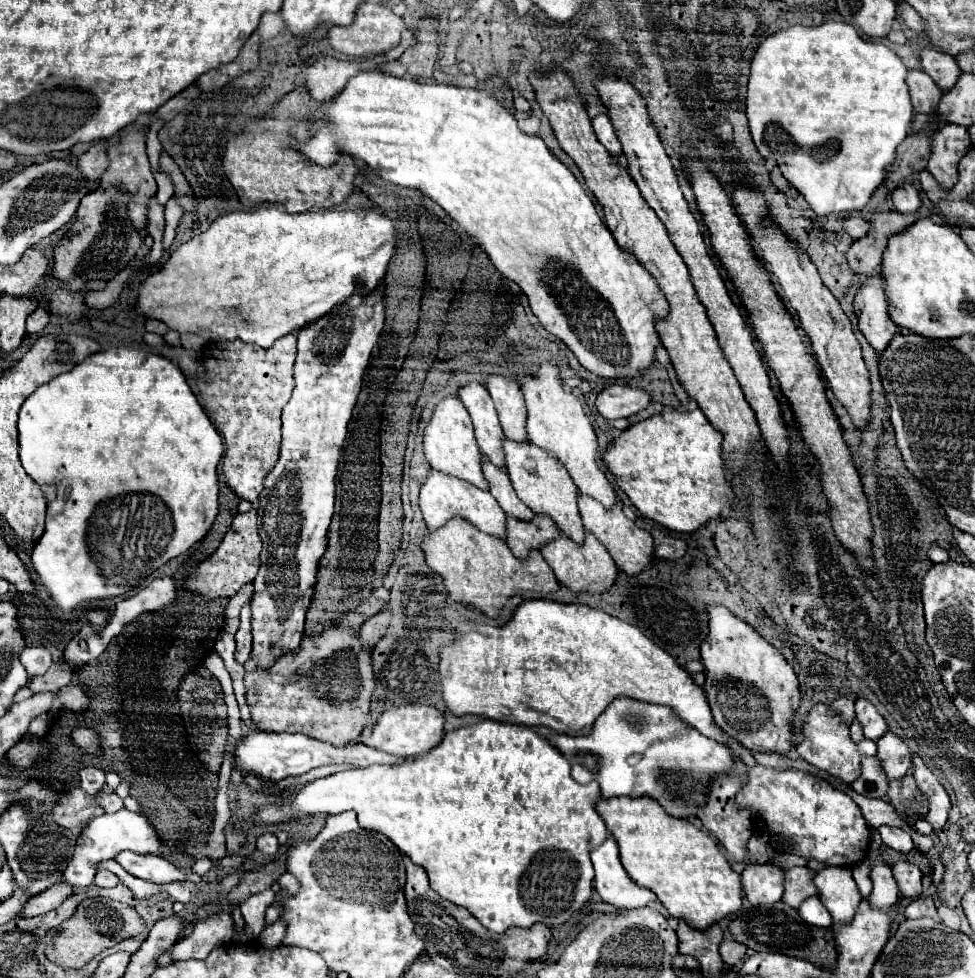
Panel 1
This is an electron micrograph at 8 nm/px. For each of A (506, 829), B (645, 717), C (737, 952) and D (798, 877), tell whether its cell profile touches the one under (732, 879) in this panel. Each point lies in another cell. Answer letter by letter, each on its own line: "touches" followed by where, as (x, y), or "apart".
A: touches (600, 815)
B: touches (655, 801)
C: apart
D: apart

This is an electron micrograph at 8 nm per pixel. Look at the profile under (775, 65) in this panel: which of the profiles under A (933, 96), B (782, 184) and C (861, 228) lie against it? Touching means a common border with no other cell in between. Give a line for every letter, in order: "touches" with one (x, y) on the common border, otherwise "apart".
A: touches (907, 84)
B: touches (787, 179)
C: touches (850, 213)

